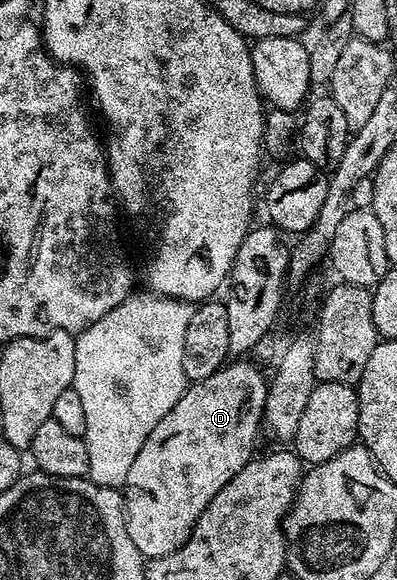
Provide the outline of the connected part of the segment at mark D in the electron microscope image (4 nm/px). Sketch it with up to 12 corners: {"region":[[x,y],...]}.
{"region":[[269,384],[193,386],[122,488],[130,541],[174,554],[253,458]]}

